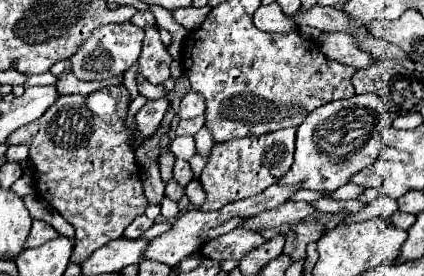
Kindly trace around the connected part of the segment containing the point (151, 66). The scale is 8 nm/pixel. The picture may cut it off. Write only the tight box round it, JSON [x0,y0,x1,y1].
[139,28,171,84]

